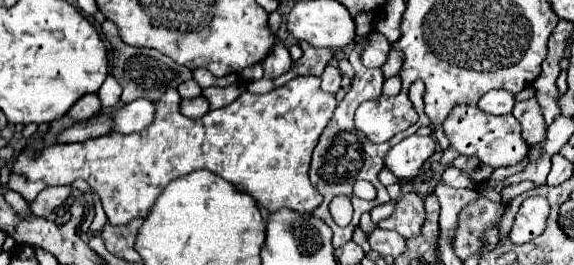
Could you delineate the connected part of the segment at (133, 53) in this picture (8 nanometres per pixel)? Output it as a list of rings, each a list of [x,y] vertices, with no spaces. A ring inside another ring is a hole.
[[[105,20],[101,24],[101,32],[105,34],[107,42],[111,44],[111,52],[113,52],[113,58],[111,58],[111,66],[113,66],[113,76],[115,80],[121,84],[123,88],[123,94],[121,94],[121,100],[125,104],[137,100],[137,98],[145,98],[145,100],[159,100],[159,96],[165,92],[165,88],[177,88],[181,82],[189,80],[191,78],[191,70],[185,68],[185,66],[179,66],[179,64],[173,64],[173,60],[169,60],[167,56],[163,56],[161,52],[157,50],[149,50],[149,48],[133,48],[133,46],[127,46],[121,42],[119,38],[119,32],[117,32],[117,26],[109,20]]]

